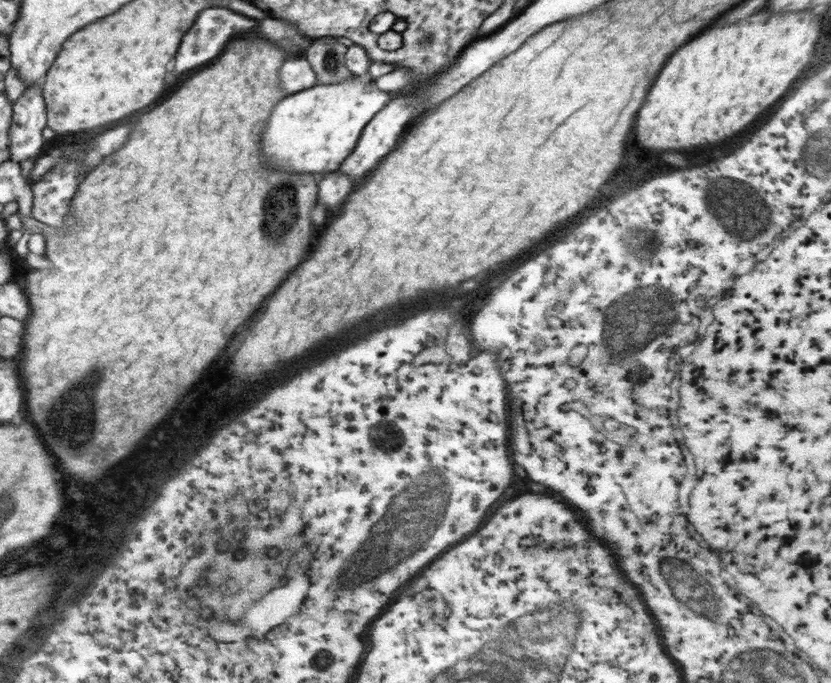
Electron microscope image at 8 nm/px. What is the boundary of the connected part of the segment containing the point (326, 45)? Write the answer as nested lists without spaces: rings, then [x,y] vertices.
[[[324,36],[314,40],[304,57],[312,63],[319,84],[340,84],[355,76],[348,66],[348,51],[349,47],[339,43],[336,36]]]

